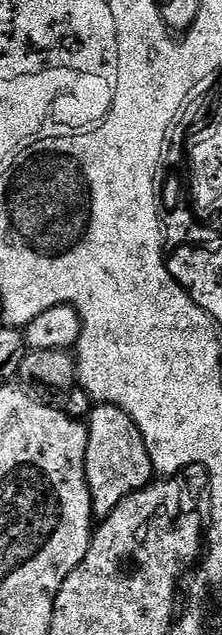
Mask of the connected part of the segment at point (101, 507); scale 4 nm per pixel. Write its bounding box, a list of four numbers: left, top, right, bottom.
[85,402,156,520]

